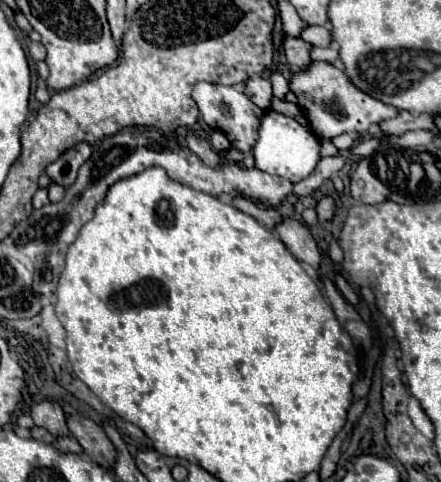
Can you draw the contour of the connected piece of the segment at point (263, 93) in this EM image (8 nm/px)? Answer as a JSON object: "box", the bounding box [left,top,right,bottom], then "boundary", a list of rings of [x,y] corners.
{"box":[244,76,272,110],"boundary":[[[254,76],[250,80],[246,80],[246,88],[244,94],[262,110],[270,108],[270,98],[272,98],[272,86],[270,80],[264,80],[260,76]]]}

